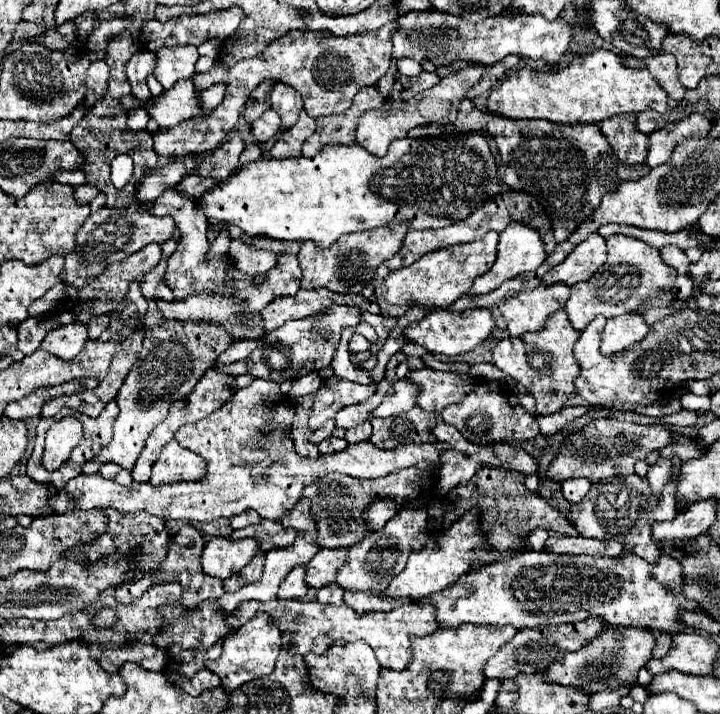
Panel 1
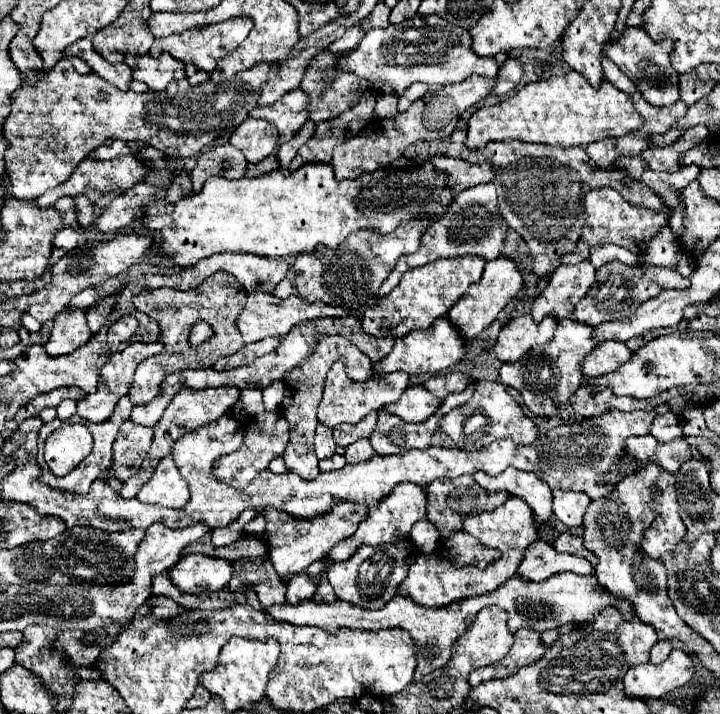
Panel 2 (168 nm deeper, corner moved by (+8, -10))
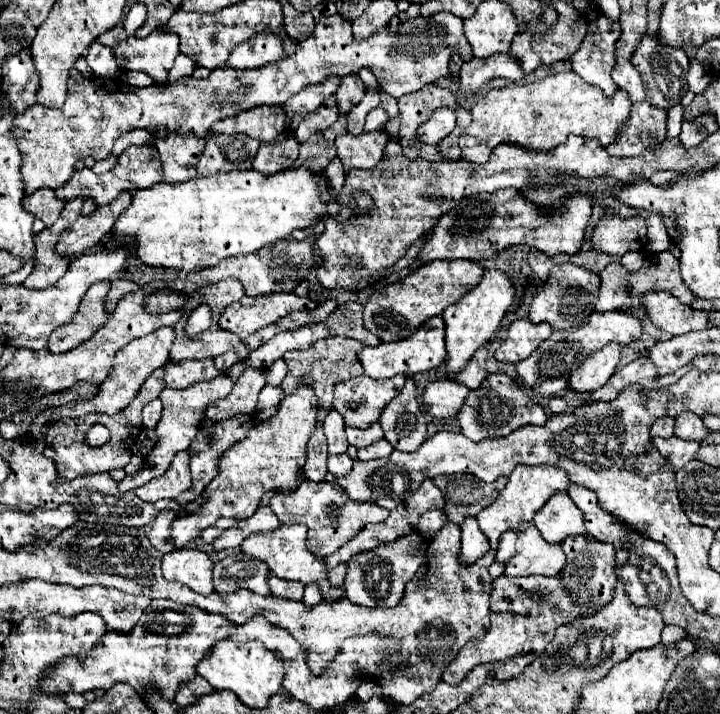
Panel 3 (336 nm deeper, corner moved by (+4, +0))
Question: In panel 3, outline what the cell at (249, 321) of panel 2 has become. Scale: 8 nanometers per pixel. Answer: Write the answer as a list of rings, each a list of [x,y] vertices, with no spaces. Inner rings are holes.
[[[285,292],[257,296],[257,298],[245,296],[239,302],[233,302],[225,308],[225,312],[219,318],[219,328],[229,330],[237,334],[241,340],[245,340],[255,330],[277,322],[289,312],[313,310],[315,306],[317,302],[311,302],[309,298],[301,298],[297,294],[285,294]]]

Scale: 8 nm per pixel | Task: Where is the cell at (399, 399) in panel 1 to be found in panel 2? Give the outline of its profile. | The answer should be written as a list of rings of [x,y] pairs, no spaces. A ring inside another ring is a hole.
[[[407,386],[401,398],[393,404],[387,404],[385,410],[389,414],[401,416],[405,422],[425,422],[431,414],[435,414],[441,400],[433,398],[423,386]]]

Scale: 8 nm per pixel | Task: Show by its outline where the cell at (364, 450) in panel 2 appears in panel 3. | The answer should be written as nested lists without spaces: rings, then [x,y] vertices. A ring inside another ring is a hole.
[[[379,440],[377,444],[371,444],[369,448],[361,448],[359,450],[359,460],[375,460],[375,458],[385,458],[393,452],[393,448],[385,442],[385,440]]]

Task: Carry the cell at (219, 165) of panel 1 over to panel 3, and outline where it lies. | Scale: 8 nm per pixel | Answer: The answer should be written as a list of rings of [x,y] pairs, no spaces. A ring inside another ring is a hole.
[[[247,134],[211,136],[197,164],[197,174],[211,176],[217,172],[251,170],[259,146],[261,142]]]

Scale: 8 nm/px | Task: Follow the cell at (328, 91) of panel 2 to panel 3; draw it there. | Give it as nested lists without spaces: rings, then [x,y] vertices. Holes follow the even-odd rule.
[[[357,74],[345,76],[343,82],[341,82],[341,86],[337,88],[337,94],[335,94],[337,100],[339,100],[341,114],[347,114],[355,104],[359,104],[361,98],[363,98],[363,94],[365,94],[365,86],[363,86],[361,78]]]

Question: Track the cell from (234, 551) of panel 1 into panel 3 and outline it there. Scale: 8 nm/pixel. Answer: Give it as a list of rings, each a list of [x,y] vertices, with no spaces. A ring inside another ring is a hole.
[[[173,550],[161,558],[161,568],[165,580],[181,582],[193,592],[209,596],[213,592],[211,572],[213,560],[199,550]]]

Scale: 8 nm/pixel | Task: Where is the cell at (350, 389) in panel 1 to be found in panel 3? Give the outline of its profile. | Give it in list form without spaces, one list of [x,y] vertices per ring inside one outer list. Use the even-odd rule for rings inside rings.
[[[365,374],[335,388],[333,408],[345,418],[351,428],[369,428],[379,422],[379,416],[403,388],[405,376],[395,376],[393,380],[369,380]]]

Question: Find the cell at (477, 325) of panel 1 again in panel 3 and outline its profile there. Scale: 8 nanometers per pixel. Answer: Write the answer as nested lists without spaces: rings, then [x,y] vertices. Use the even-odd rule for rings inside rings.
[[[435,316],[433,320],[427,320],[417,332],[405,340],[399,340],[397,344],[379,344],[379,346],[363,346],[357,352],[357,360],[361,362],[365,374],[373,380],[381,378],[393,378],[397,374],[417,374],[427,372],[433,368],[439,368],[445,362],[445,324],[441,316]]]

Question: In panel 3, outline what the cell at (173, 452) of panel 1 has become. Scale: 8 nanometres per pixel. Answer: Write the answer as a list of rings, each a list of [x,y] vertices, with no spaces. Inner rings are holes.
[[[179,452],[179,454],[175,456],[175,460],[173,460],[171,468],[169,468],[163,476],[159,476],[157,480],[151,480],[149,484],[145,484],[145,486],[137,488],[137,490],[135,490],[135,494],[137,494],[141,500],[145,500],[145,502],[157,502],[157,500],[161,500],[161,498],[169,498],[169,500],[173,500],[173,498],[177,498],[181,492],[185,492],[185,490],[189,490],[189,488],[191,488],[189,452]]]

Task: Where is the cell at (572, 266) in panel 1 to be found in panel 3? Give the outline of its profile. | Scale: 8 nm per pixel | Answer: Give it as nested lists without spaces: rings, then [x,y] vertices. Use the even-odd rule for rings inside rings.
[[[571,262],[553,266],[549,280],[545,282],[543,290],[535,296],[535,300],[529,308],[529,320],[533,324],[547,322],[547,324],[551,324],[553,330],[567,330],[567,328],[579,326],[587,316],[591,316],[595,312],[597,292],[599,292],[599,276],[595,272],[589,272]]]

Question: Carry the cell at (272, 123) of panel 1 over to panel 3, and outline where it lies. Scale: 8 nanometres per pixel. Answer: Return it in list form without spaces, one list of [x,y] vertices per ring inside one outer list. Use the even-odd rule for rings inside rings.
[[[265,106],[265,108],[251,108],[233,118],[225,118],[209,130],[211,134],[235,134],[243,132],[253,136],[261,142],[273,140],[273,136],[281,136],[285,130],[285,110],[283,106]]]

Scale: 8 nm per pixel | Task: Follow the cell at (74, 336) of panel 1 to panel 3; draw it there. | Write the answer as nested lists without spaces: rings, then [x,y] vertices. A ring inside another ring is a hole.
[[[109,280],[97,282],[93,284],[93,288],[89,288],[85,300],[81,300],[77,316],[49,336],[47,348],[53,354],[63,354],[67,350],[77,348],[83,340],[91,338],[93,332],[97,332],[107,322],[109,314],[105,310],[105,300],[109,288],[111,288]]]

